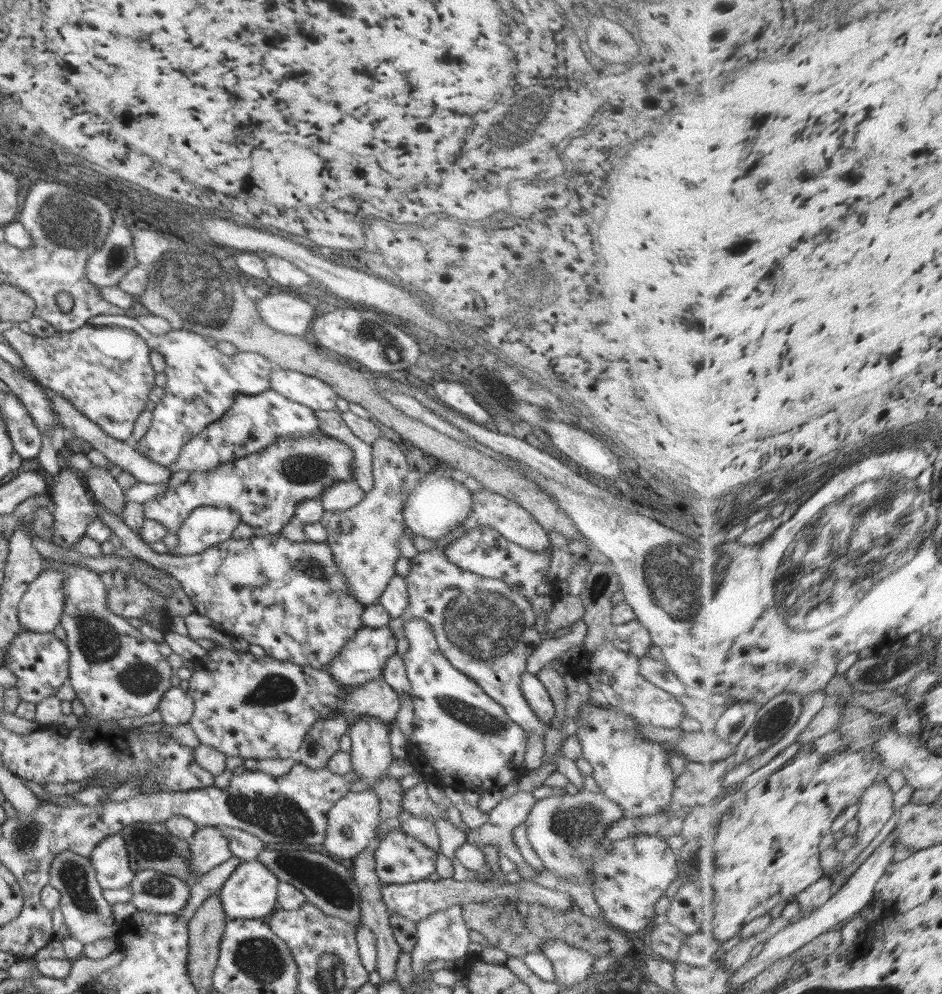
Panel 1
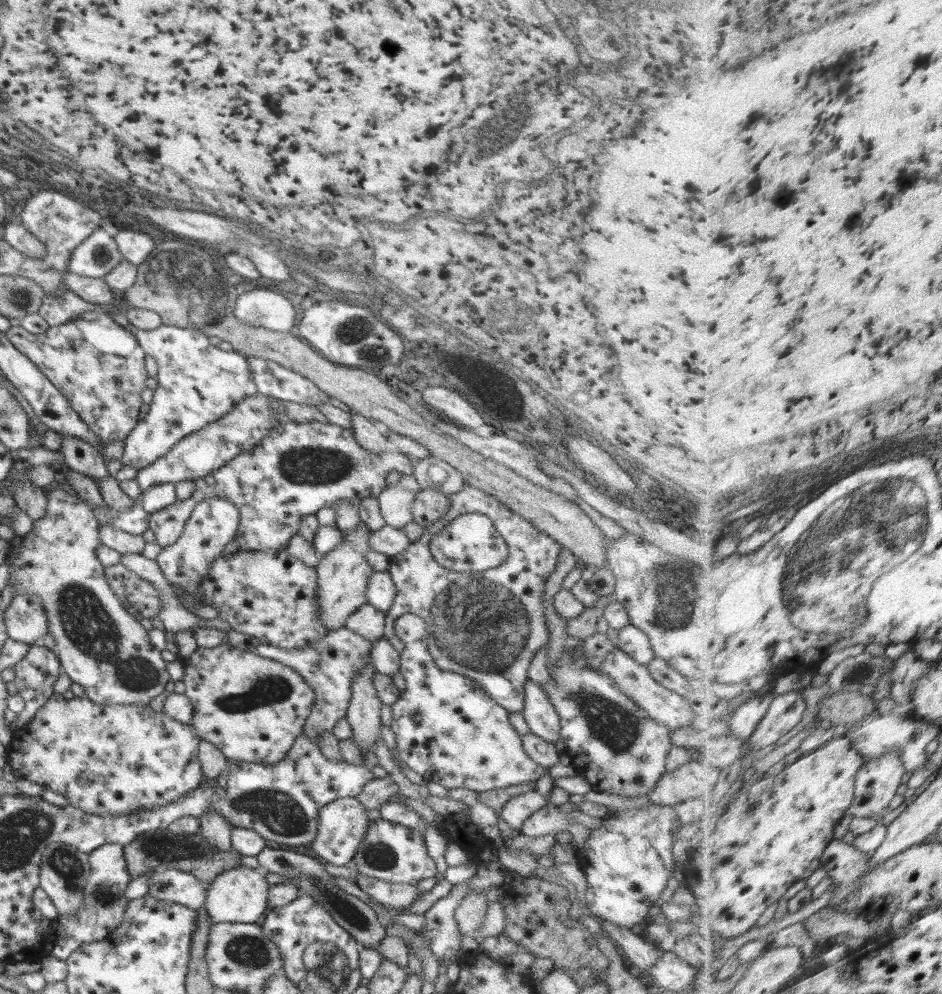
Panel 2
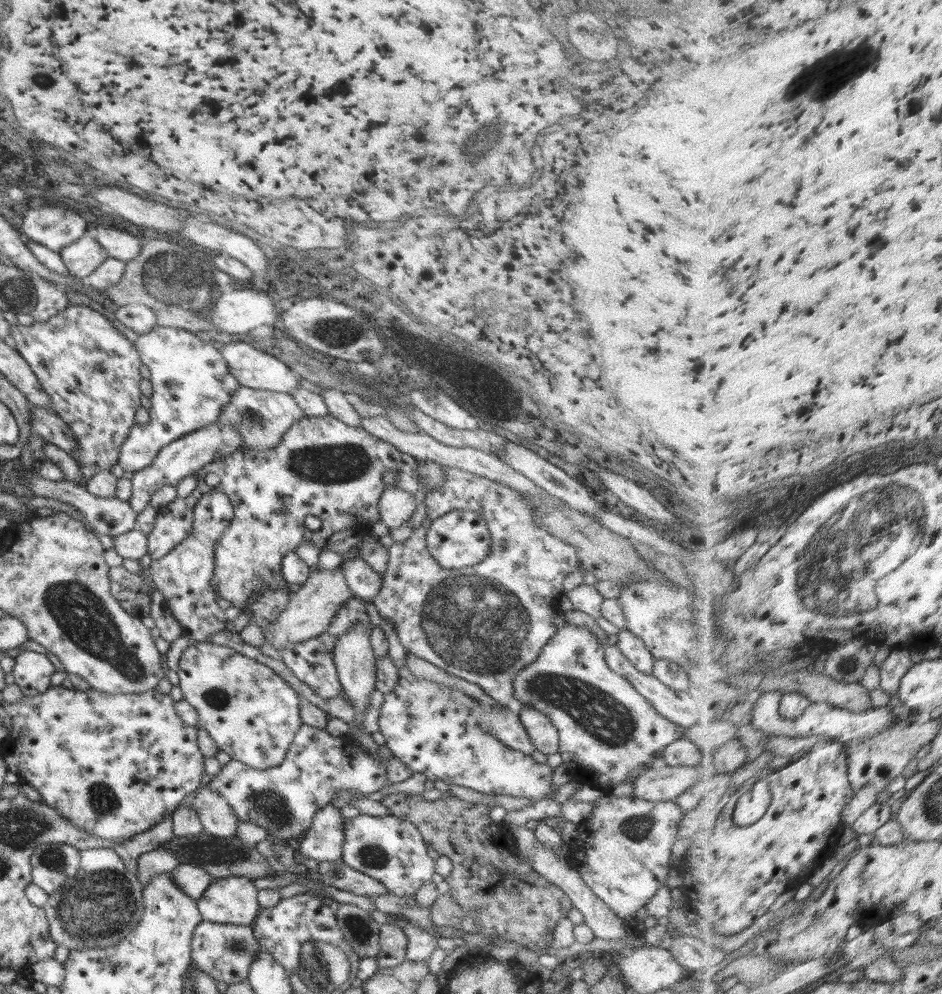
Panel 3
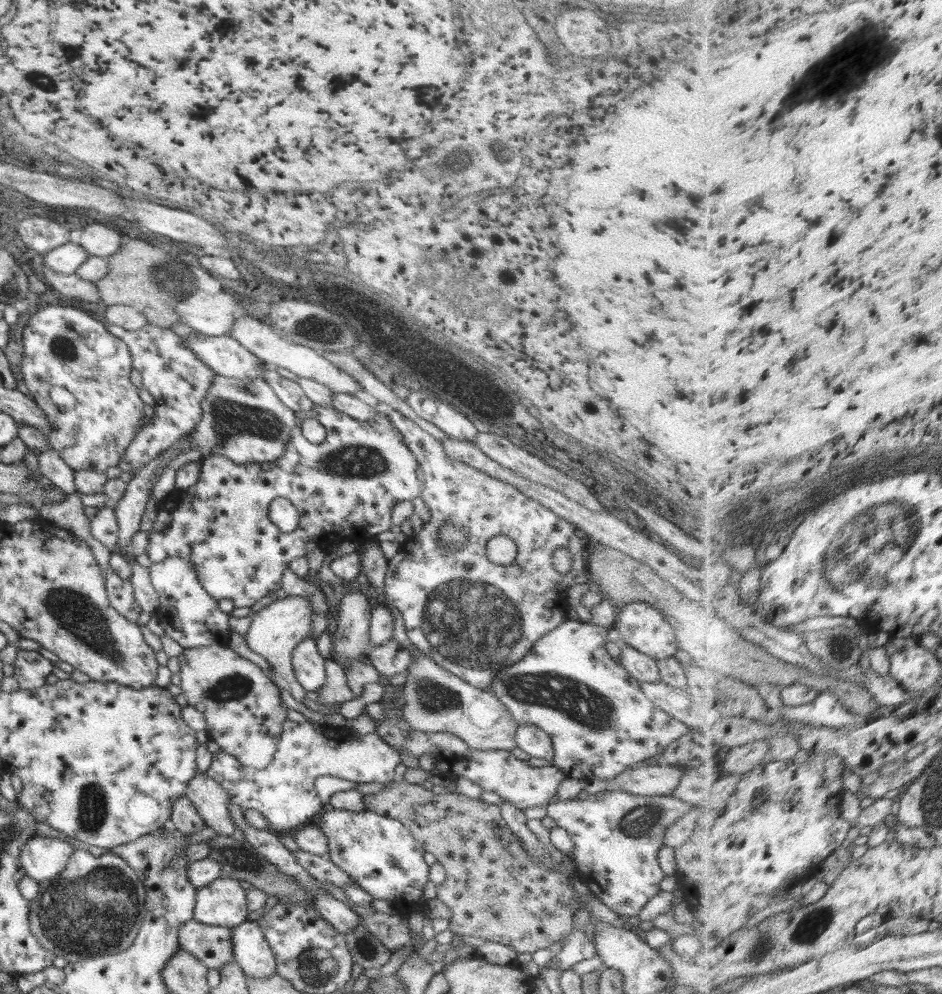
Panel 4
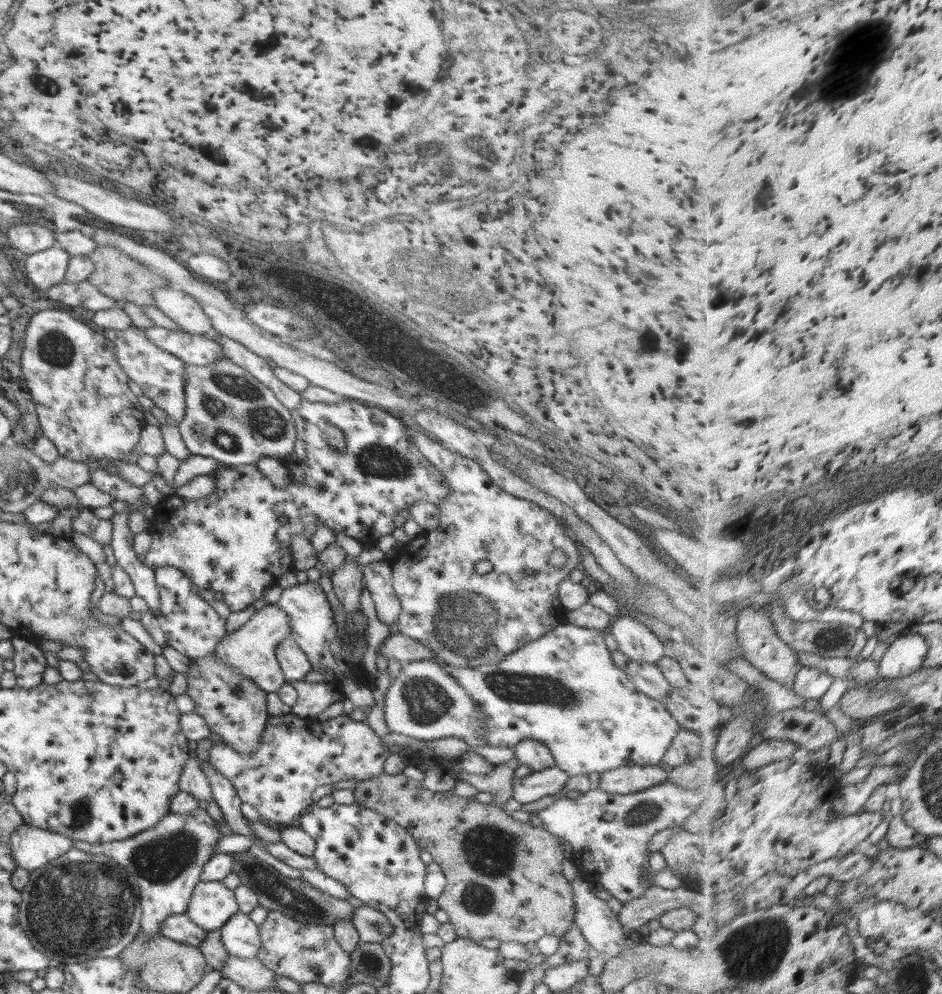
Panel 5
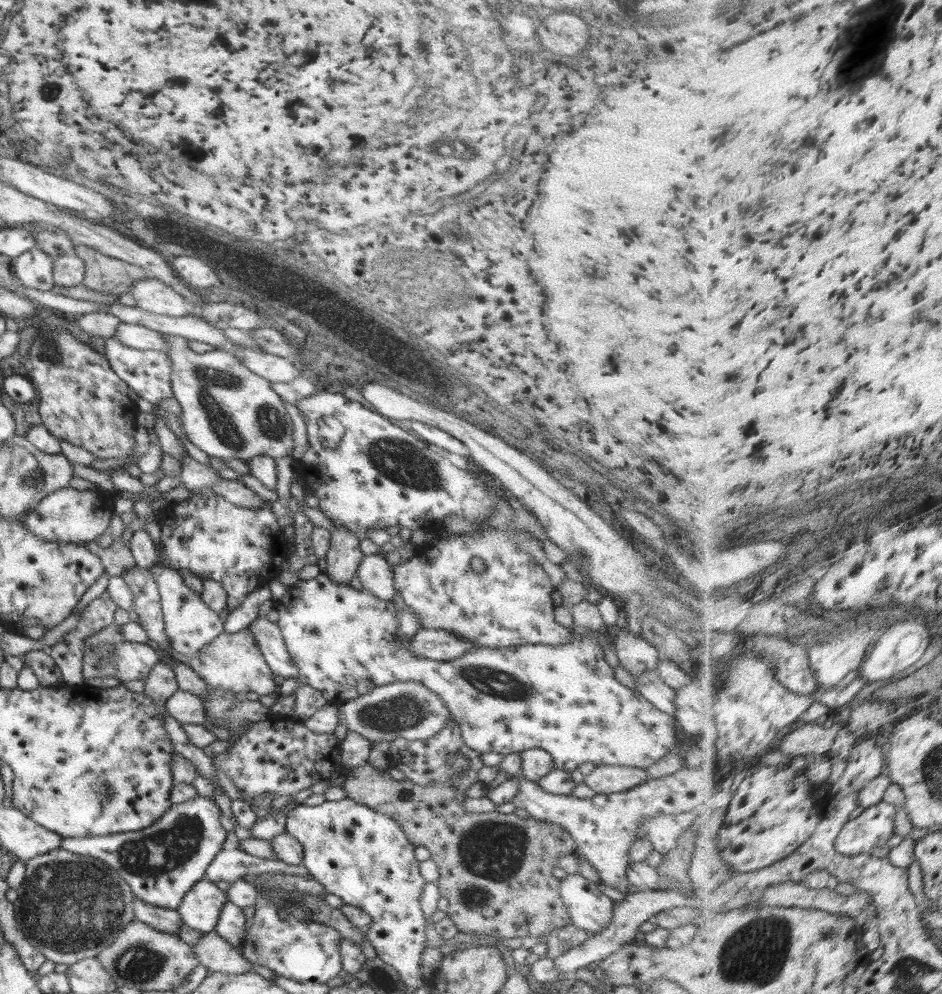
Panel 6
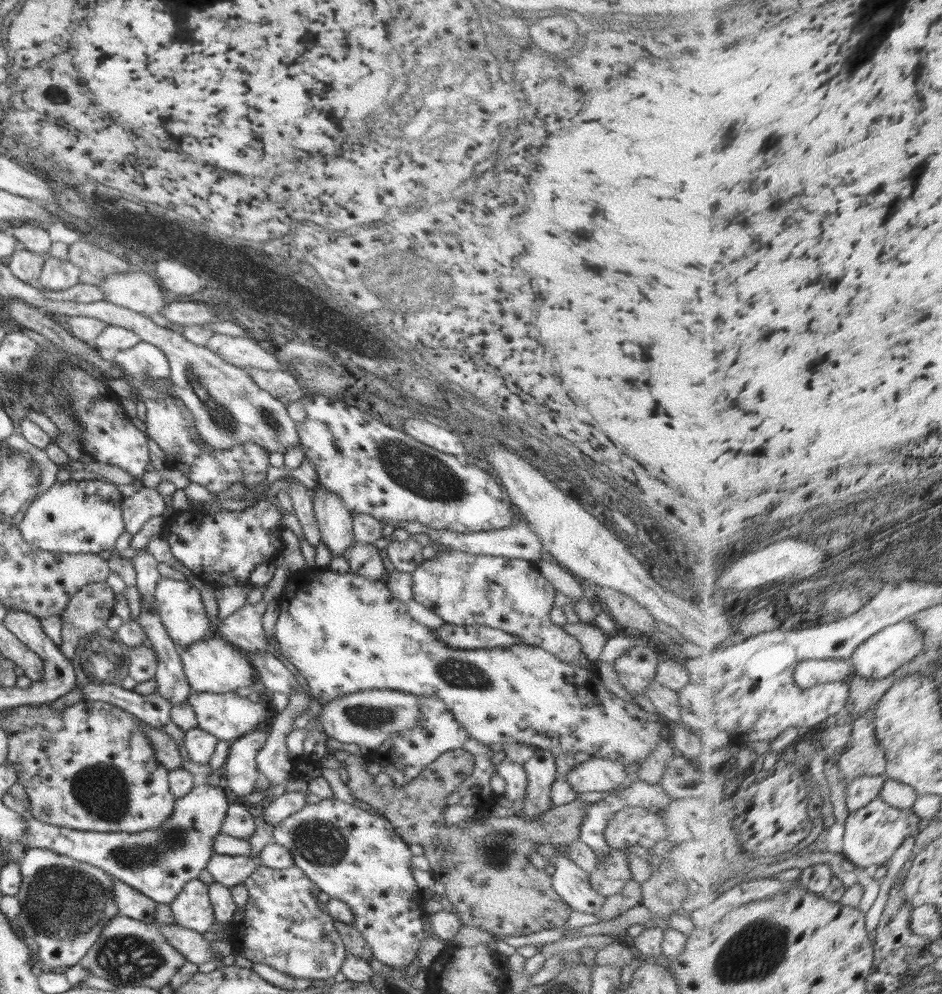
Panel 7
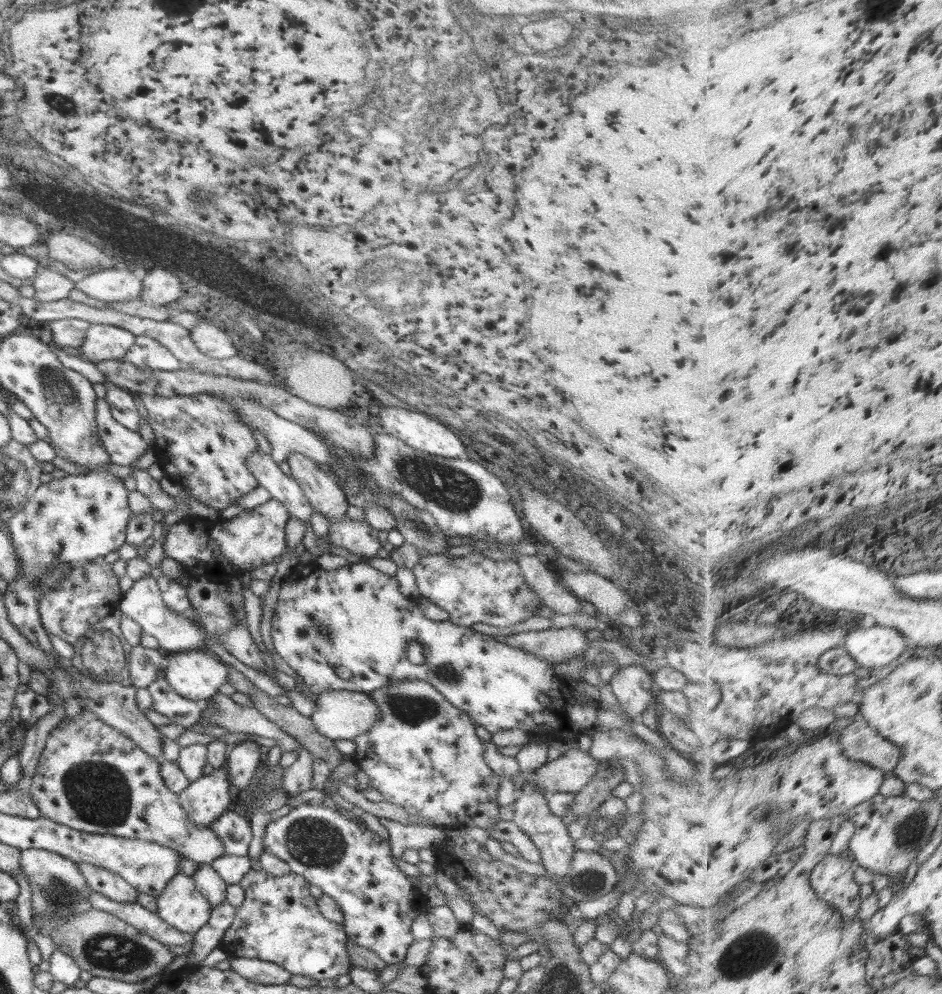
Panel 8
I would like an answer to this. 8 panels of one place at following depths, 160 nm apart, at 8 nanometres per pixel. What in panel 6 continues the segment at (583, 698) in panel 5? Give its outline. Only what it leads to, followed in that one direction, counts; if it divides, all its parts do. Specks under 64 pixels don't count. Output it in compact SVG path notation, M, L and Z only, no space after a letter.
M316 572L314 576L304 574L298 581L289 587L286 594L280 598L273 600L273 608L278 611L279 620L277 625L281 630L285 645L292 658L296 661L299 668L300 679L320 691L324 698L328 699L328 705L340 706L346 700L356 699L364 694L370 693L373 688L395 682L418 681L427 686L432 693L442 699L444 706L448 708L449 716L460 726L463 742L472 750L478 753L495 752L498 754L508 755L514 753L522 753L524 750L532 748L540 748L548 752L553 757L553 769L570 771L577 770L580 764L592 763L598 767L599 765L615 765L626 766L632 768L648 769L658 760L664 758L670 751L676 750L678 739L681 735L675 723L675 718L668 716L664 712L660 712L648 700L644 699L637 691L633 691L629 687L622 685L614 678L614 669L606 663L604 659L604 651L601 644L592 637L574 633L569 643L550 646L544 643L522 645L516 647L476 647L464 653L456 660L448 662L430 660L429 658L420 658L411 652L411 638L400 639L396 635L400 621L396 617L396 608L393 601L380 600L376 595L368 590L354 589L349 584L338 584L334 582L324 572Z

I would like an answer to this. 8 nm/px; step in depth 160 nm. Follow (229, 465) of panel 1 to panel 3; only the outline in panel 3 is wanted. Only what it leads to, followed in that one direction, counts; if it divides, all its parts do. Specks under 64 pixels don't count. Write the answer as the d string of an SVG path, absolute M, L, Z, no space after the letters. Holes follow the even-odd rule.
M331 414L326 416L305 417L293 428L288 428L278 445L270 450L255 451L247 447L240 448L231 456L220 456L214 462L201 468L198 472L197 488L186 498L178 497L166 507L158 509L154 528L147 534L148 554L153 560L168 554L177 544L192 536L193 508L203 494L212 491L223 492L234 507L234 518L224 530L224 535L215 546L215 567L211 584L213 590L233 606L242 608L252 597L261 595L266 589L276 590L286 583L281 573L281 564L287 552L295 551L303 542L310 541L318 550L327 546L328 539L344 528L353 528L360 535L370 534L370 522L380 521L378 510L380 495L388 488L382 479L386 470L394 472L398 483L394 487L401 488L410 494L420 488L419 463L413 456L400 452L385 440L374 438L364 428L354 428L344 424ZM206 474L218 474L220 485L209 487L204 482ZM312 514L318 516L322 526L316 532L303 525L304 518Z

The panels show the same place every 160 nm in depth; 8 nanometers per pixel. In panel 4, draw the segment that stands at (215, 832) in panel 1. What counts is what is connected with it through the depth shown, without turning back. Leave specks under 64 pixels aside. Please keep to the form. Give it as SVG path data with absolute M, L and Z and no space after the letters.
M198 773L188 783L185 794L196 807L207 826L218 835L232 835L235 832L229 811L229 794L212 778Z

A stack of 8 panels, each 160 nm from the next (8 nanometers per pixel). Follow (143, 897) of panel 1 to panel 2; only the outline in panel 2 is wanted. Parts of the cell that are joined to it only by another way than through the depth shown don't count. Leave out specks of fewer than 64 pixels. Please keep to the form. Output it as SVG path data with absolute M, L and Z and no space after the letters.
M169 868L156 870L149 877L147 894L152 898L175 902L196 911L205 906L208 885L193 874Z

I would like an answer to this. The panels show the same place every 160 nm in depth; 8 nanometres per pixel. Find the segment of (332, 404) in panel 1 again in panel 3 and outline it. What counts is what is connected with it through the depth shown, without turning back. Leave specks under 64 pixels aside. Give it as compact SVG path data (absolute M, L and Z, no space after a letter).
M225 339L225 345L219 351L228 363L230 374L241 386L289 395L300 386L300 377L287 364L247 342Z

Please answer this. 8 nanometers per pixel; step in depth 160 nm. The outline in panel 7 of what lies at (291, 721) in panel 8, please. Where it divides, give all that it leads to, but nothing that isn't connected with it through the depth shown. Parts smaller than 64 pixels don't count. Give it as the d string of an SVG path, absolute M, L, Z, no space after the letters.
M456 749L441 755L406 786L376 786L368 774L367 758L344 750L332 752L340 766L346 769L351 795L369 804L390 824L400 839L410 845L421 845L429 860L434 878L445 886L445 896L456 908L461 924L476 926L492 935L524 936L549 928L560 927L570 918L571 908L557 896L550 870L537 869L525 857L536 845L550 850L554 845L566 848L581 834L583 814L587 804L579 797L567 805L550 807L543 815L526 818L474 817L470 821L448 824L445 821L447 796L474 769L472 754Z

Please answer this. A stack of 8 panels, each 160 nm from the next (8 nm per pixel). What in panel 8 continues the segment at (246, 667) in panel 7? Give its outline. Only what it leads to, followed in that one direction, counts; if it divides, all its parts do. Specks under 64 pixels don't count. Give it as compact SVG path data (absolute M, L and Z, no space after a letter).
M206 649L166 653L165 679L182 698L194 702L214 697L228 680L222 660Z

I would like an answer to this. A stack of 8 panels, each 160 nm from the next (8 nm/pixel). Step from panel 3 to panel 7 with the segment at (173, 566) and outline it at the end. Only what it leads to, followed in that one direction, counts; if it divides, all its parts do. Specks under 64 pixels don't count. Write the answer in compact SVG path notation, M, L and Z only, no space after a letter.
M161 576L157 582L154 597L161 623L178 649L187 648L193 642L213 635L210 631L210 619L200 599L200 591L190 582Z

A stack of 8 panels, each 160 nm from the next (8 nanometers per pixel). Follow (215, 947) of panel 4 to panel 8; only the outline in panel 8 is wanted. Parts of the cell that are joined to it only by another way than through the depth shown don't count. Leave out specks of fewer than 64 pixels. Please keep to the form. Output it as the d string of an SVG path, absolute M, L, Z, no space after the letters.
M78 862L77 865L93 892L99 892L114 902L137 902L139 892L120 875L93 864Z

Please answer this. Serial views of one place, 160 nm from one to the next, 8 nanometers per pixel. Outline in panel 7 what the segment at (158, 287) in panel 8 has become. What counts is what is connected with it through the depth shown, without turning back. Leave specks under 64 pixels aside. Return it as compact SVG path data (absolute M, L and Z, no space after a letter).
M172 258L160 260L156 264L156 274L160 278L162 288L166 288L166 291L170 290L174 294L190 296L190 294L196 294L204 288L194 270L190 270L188 266L180 264L178 260L172 260Z

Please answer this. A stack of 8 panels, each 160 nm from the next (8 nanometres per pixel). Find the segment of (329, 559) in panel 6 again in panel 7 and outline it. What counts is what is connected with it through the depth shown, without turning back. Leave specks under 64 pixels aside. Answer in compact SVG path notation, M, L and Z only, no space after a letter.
M318 485L313 502L314 514L321 540L332 555L343 556L349 550L355 537L352 530L352 513L337 494Z

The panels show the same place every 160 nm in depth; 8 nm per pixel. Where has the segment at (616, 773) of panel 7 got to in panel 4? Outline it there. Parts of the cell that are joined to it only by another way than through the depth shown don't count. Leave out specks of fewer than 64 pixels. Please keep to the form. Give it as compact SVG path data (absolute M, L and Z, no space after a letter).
M664 763L657 766L635 766L622 772L611 787L640 796L668 796L674 793L682 769Z

